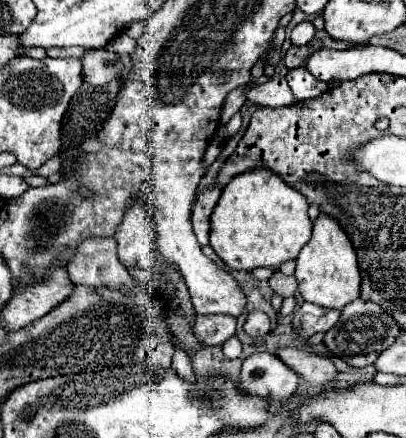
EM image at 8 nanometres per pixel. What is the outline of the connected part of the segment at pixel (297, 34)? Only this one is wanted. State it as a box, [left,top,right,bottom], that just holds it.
[290,21,316,45]

